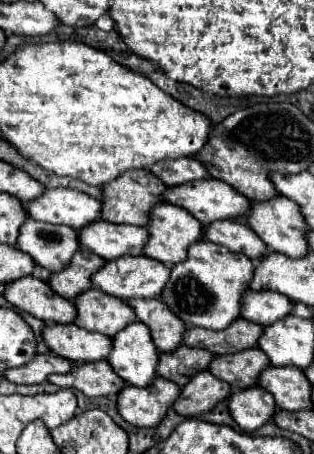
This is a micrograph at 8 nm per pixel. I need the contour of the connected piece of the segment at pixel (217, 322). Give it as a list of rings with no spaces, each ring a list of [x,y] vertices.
[[[201,240],[189,248],[189,256],[185,262],[179,262],[171,268],[169,286],[165,286],[161,298],[185,324],[211,330],[225,330],[237,318],[241,318],[241,300],[243,294],[249,290],[253,270],[255,266],[245,254],[237,254],[227,250],[225,246]]]

